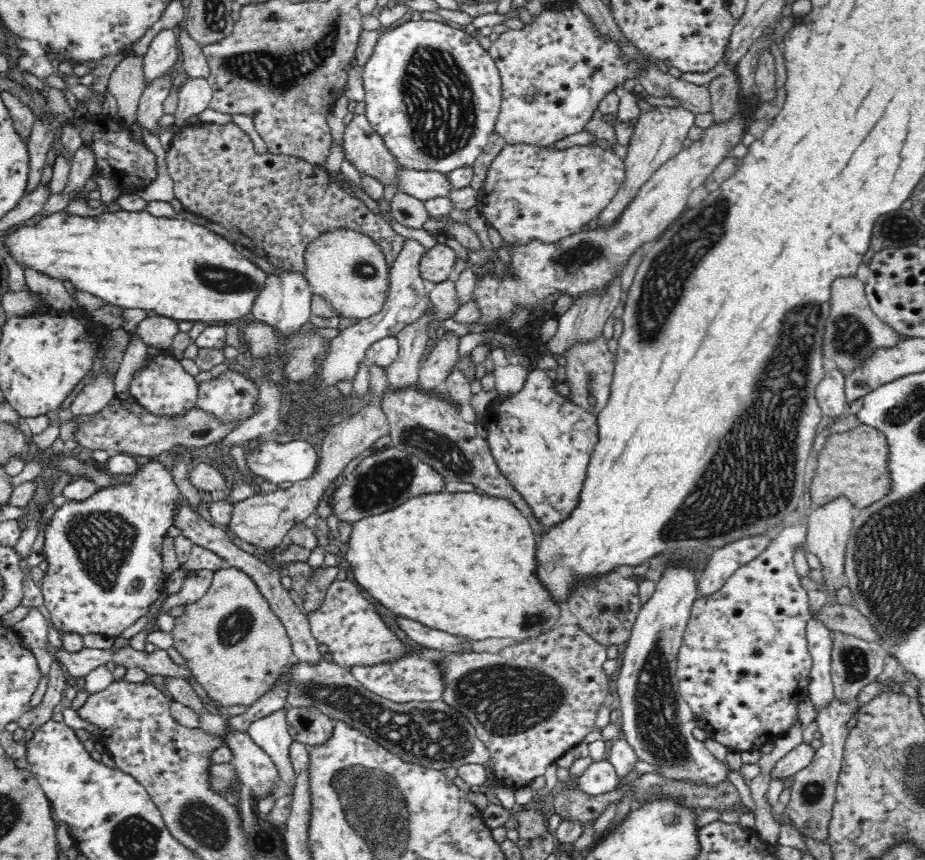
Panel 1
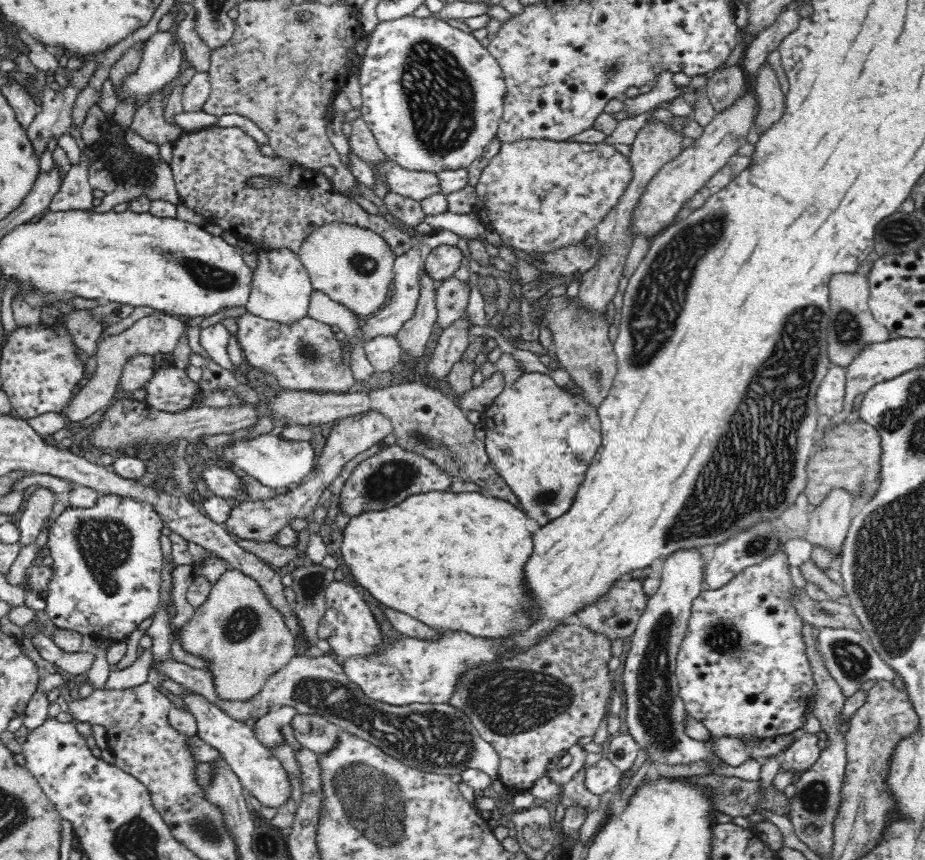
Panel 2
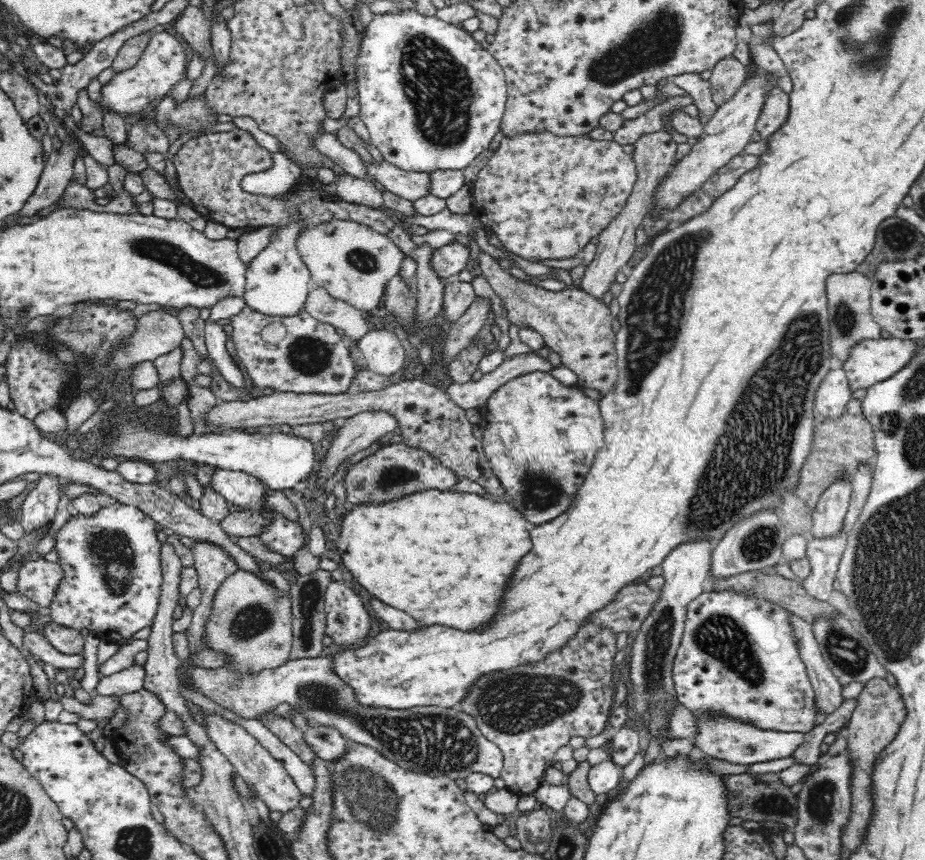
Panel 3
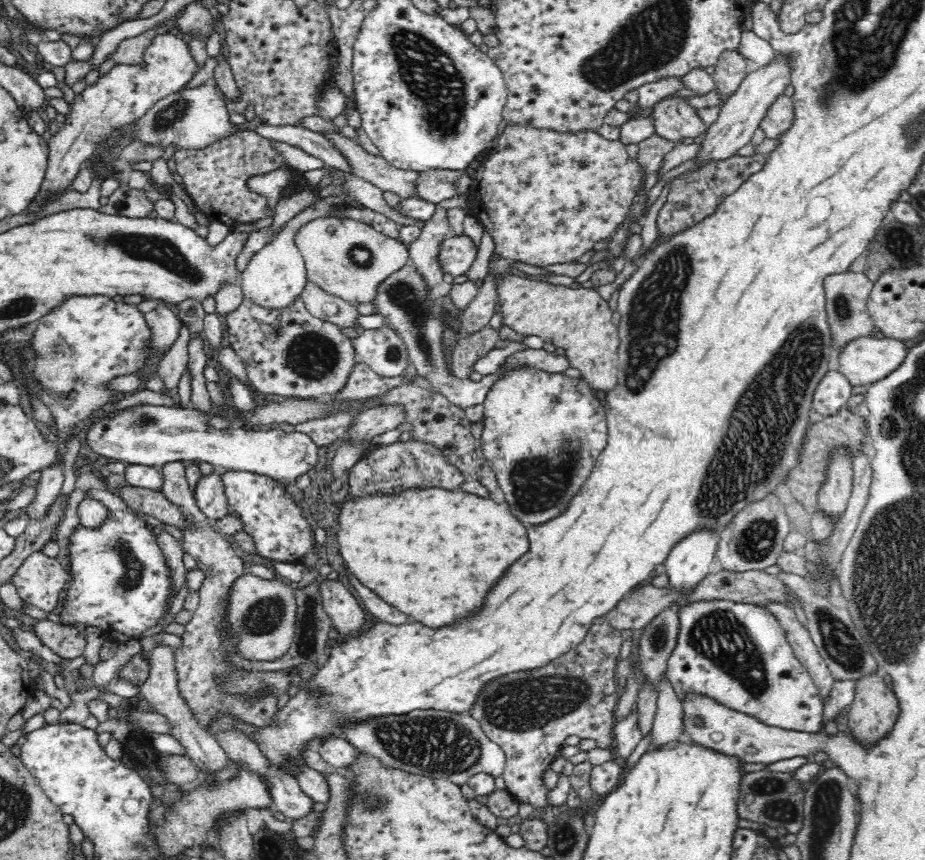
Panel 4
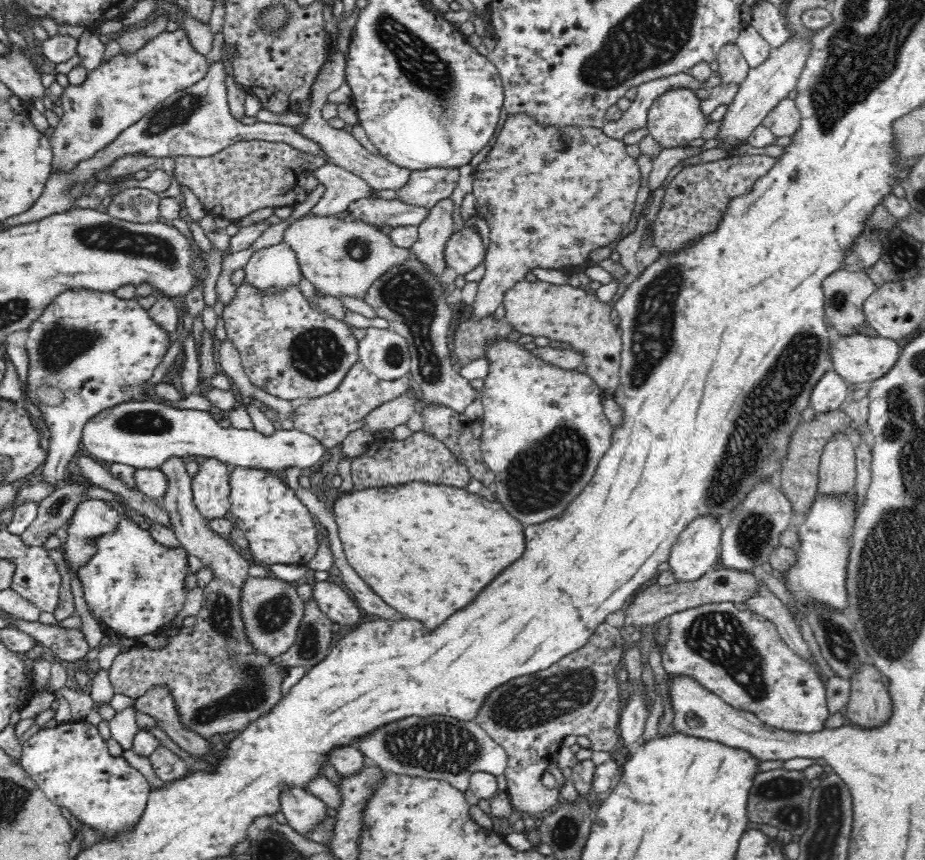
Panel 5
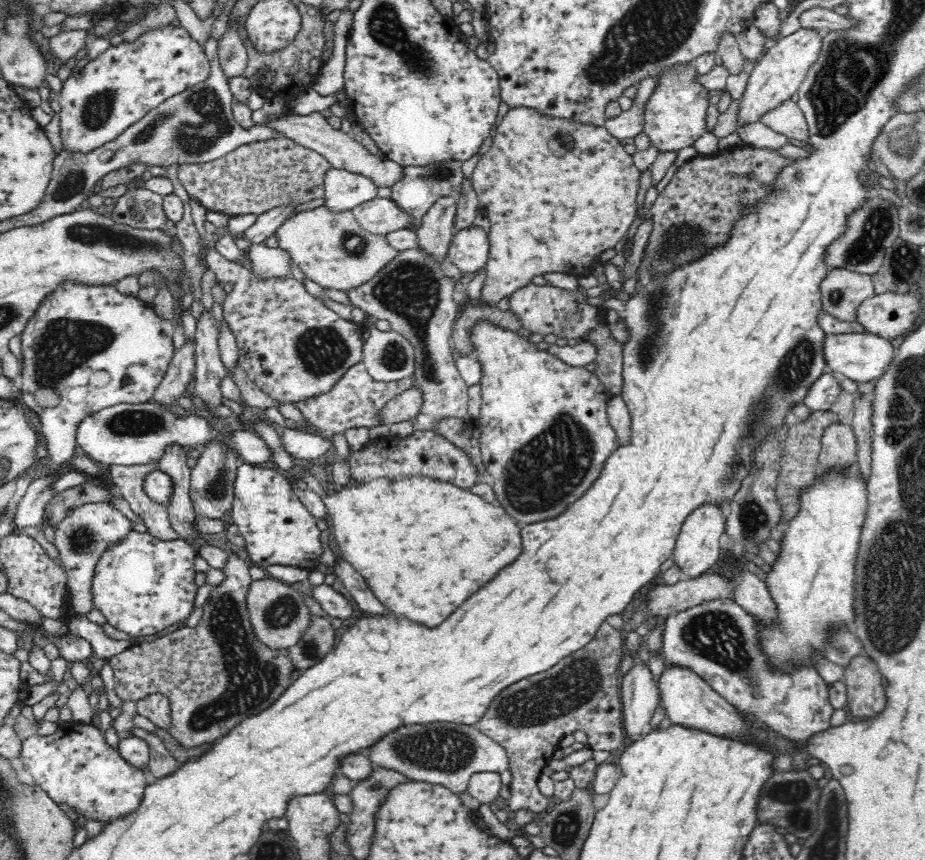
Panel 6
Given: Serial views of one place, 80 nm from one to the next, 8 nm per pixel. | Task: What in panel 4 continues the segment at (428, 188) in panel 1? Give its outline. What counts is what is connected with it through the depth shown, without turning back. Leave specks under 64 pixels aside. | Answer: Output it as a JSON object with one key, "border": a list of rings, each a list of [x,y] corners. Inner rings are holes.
{"border":[[[339,132],[327,134],[336,148],[348,159],[353,168],[353,174],[374,183],[383,192],[396,193],[400,198],[407,199],[417,196],[415,184],[419,173],[400,170],[392,166],[381,155],[372,155],[358,145],[354,140],[340,135]]]}

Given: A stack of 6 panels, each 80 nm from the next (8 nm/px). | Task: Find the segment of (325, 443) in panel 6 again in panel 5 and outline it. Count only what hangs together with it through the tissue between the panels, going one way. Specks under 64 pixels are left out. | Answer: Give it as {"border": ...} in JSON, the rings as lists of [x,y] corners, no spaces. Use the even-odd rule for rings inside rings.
{"border":[[[144,400],[120,403],[93,416],[84,425],[81,442],[94,458],[135,469],[158,469],[170,458],[188,461],[205,457],[232,468],[249,467],[284,474],[290,468],[312,468],[327,450],[317,438],[301,430],[276,429],[272,434],[264,435],[254,429],[221,428],[210,411],[178,409]]]}

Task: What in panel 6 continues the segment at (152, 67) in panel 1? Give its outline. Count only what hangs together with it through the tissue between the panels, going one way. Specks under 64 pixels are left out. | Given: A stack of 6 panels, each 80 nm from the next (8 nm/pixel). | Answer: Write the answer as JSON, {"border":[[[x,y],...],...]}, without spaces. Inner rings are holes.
{"border":[[[168,24],[161,29],[146,31],[146,34],[140,35],[130,43],[122,42],[117,46],[111,46],[98,58],[87,63],[80,76],[68,77],[68,80],[63,82],[62,90],[57,97],[61,106],[59,112],[61,150],[70,153],[96,150],[118,138],[129,126],[145,117],[150,110],[195,84],[204,82],[208,76],[210,76],[210,62],[205,55],[205,49],[200,48],[200,44],[181,26],[172,27]]]}

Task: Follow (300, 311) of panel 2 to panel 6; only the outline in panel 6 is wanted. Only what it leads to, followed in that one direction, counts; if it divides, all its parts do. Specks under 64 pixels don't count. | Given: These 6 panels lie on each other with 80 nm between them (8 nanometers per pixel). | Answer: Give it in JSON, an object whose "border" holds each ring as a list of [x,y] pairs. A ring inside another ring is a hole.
{"border":[[[328,168],[324,174],[324,202],[331,211],[352,210],[377,197],[376,185],[369,178],[340,168]],[[252,243],[248,248],[247,254],[250,260],[250,265],[252,265],[250,271],[252,271],[254,275],[258,275],[258,277],[262,279],[290,278],[291,257],[285,252],[285,250],[282,250],[279,247],[277,249],[272,249],[262,243]]]}

